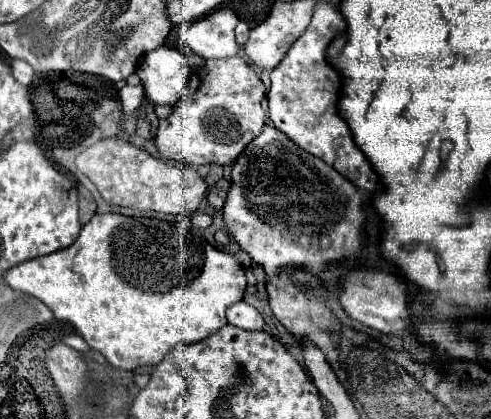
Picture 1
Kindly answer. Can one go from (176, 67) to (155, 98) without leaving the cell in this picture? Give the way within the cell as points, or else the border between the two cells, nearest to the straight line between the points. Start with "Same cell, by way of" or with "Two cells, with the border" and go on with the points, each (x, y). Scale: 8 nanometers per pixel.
Same cell, by way of (167, 70)

